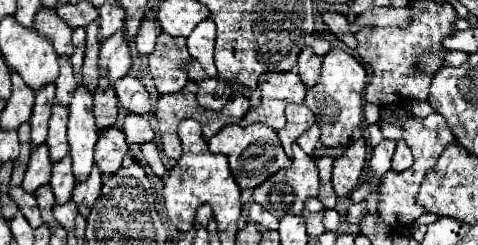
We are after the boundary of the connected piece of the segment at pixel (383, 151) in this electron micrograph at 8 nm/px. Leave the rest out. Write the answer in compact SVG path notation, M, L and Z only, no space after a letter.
M383 140L383 142L373 150L373 156L371 156L371 162L369 162L371 172L375 172L375 174L381 178L381 174L385 174L385 172L391 168L393 152L395 152L395 140Z

